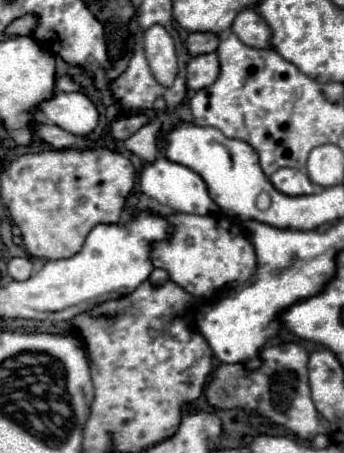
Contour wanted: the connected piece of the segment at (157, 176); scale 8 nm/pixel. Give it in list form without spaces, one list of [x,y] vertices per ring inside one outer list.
[[[165,158],[157,160],[151,166],[145,166],[139,174],[139,190],[143,190],[145,196],[157,200],[159,204],[167,206],[173,212],[185,212],[185,214],[201,214],[201,216],[217,216],[221,214],[219,206],[209,198],[209,190],[203,182],[203,178],[189,170],[187,166],[169,162]]]

